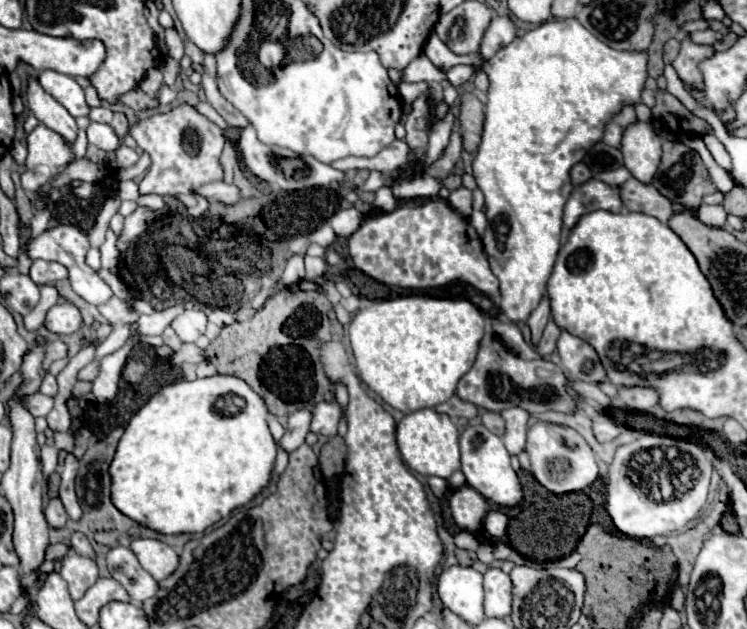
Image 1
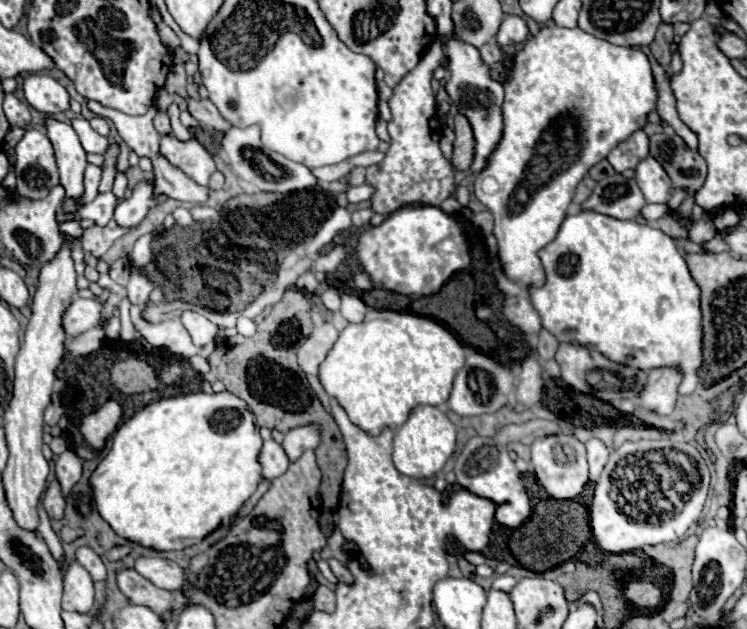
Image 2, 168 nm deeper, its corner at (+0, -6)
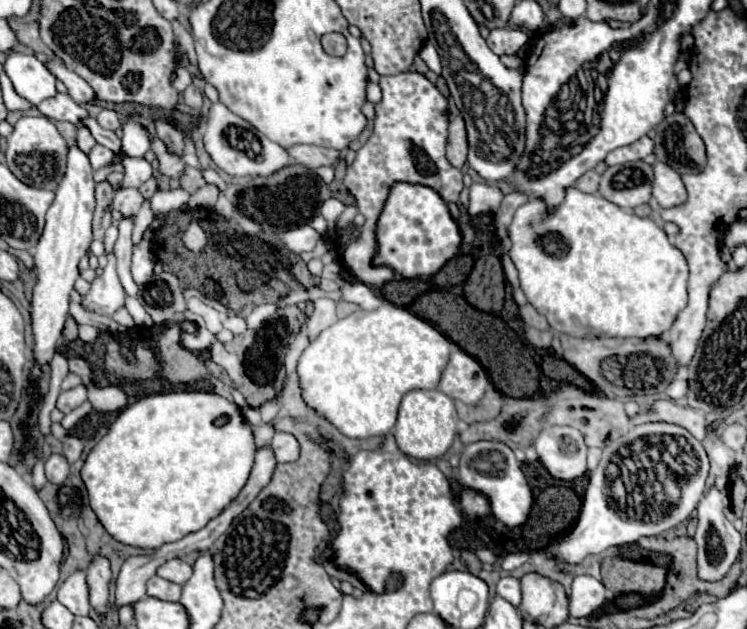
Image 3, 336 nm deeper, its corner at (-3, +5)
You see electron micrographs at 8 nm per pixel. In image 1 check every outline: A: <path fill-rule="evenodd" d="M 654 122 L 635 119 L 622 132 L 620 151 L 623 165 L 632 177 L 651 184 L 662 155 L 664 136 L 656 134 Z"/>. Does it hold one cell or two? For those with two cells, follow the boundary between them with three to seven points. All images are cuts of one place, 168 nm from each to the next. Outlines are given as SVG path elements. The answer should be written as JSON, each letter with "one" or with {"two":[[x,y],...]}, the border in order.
{"A":"one"}

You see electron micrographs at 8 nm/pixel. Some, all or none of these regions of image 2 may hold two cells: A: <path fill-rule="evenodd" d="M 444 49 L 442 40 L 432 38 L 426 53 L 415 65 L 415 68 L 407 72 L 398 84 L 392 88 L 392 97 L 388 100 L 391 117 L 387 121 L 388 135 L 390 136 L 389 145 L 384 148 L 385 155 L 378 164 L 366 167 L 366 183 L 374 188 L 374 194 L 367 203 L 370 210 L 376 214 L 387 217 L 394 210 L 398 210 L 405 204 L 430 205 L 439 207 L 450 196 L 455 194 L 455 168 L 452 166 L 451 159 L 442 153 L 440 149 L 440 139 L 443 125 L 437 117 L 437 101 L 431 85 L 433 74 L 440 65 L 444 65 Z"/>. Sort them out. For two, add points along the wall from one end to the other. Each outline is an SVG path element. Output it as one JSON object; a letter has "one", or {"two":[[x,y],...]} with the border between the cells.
{"A":"one"}

